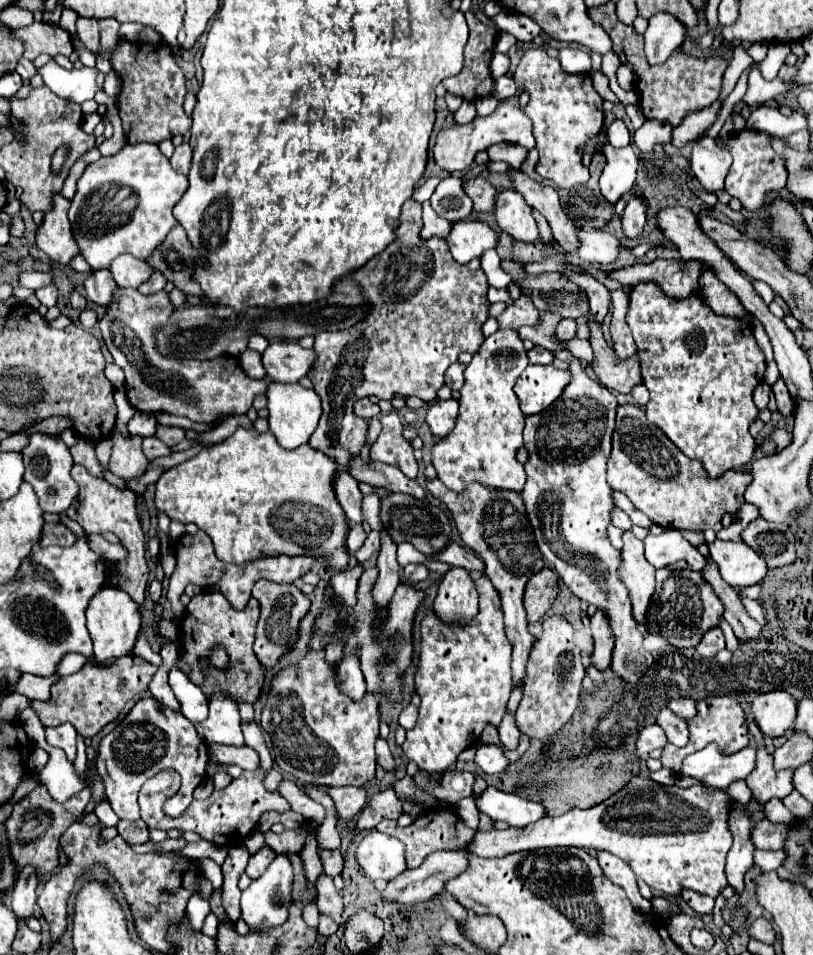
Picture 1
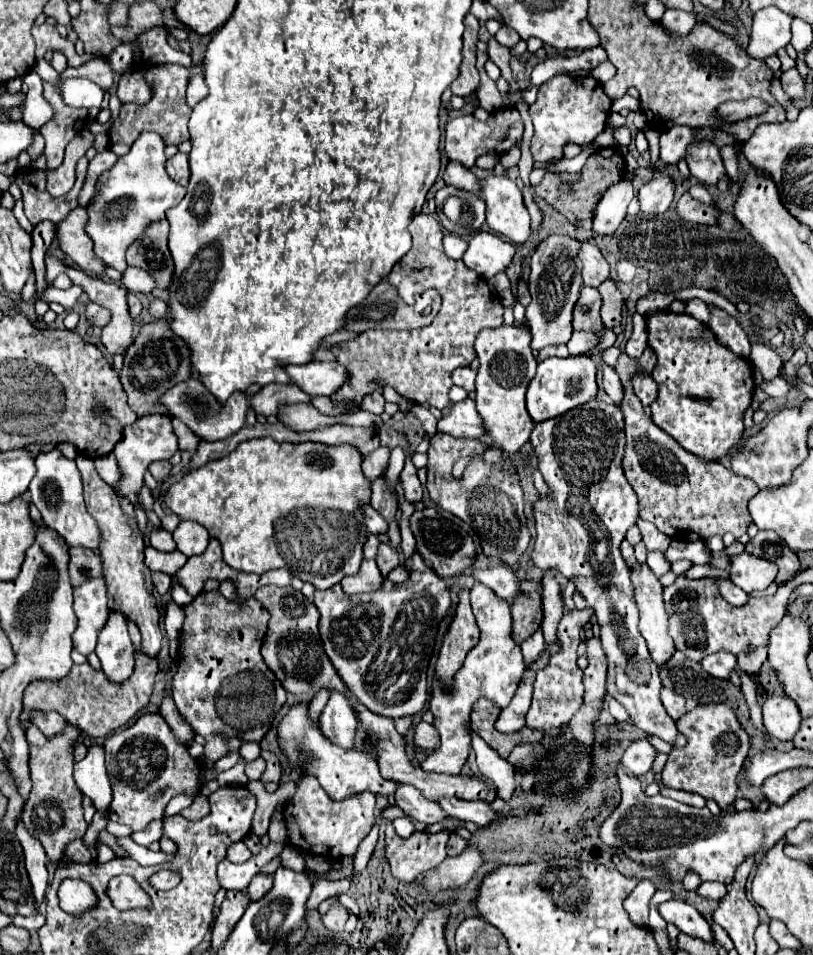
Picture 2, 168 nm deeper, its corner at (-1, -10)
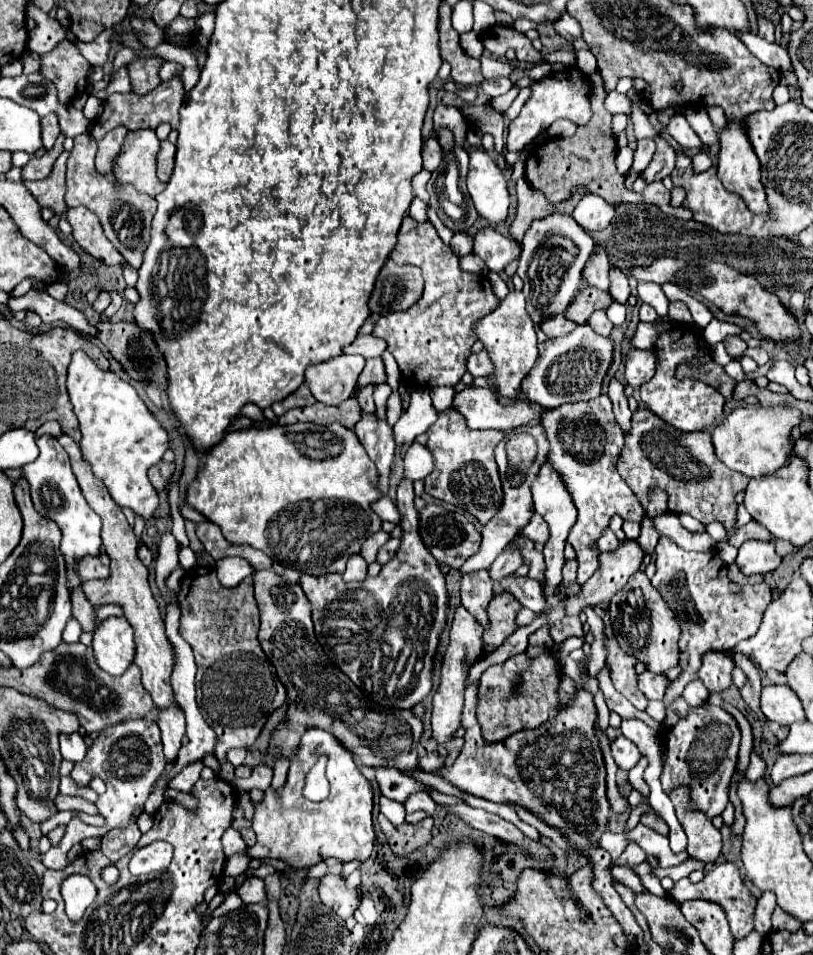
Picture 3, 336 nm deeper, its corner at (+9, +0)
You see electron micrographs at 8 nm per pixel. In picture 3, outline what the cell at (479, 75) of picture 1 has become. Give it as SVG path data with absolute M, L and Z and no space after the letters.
M442 4L440 8L440 50L442 50L442 60L446 60L452 66L452 80L460 86L476 86L484 78L480 74L480 60L470 58L460 42L458 42L458 32L452 28L450 22L452 16L452 6Z

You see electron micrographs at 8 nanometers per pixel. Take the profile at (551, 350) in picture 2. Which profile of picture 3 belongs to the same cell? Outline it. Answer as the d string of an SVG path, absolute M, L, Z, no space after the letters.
M558 316L558 320L548 320L540 326L540 330L548 336L548 338L560 338L566 336L568 332L572 332L576 328L576 324L572 320L566 320L564 316Z

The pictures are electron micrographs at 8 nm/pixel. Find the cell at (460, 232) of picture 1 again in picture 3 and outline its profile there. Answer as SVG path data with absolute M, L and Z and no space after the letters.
M480 228L474 236L472 254L482 258L492 272L500 272L510 260L518 258L520 246L512 238L504 238L494 228Z

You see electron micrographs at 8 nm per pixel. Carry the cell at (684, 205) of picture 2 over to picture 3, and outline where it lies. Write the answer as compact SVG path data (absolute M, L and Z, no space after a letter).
M594 88L594 96L590 98L594 116L586 126L580 126L576 134L570 138L546 138L540 146L530 150L526 160L526 180L530 182L530 186L542 190L552 204L568 200L578 188L586 188L590 193L604 198L609 204L648 202L660 206L662 212L670 216L692 218L692 212L688 208L684 206L674 208L670 204L670 190L666 190L662 182L652 182L640 193L628 191L624 184L624 176L618 174L614 164L618 144L610 132L612 114L606 112L604 98L606 98L604 88Z

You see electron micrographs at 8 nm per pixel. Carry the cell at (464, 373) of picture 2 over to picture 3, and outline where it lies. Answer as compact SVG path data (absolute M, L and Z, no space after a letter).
M478 352L478 354L470 354L466 360L466 372L472 374L474 378L478 376L486 376L490 374L490 360L486 356L486 352Z

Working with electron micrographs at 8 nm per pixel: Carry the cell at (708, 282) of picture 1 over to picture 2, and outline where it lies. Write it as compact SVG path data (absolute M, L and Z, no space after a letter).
M710 306L710 310L712 310L712 318L710 318L708 326L716 334L716 338L720 338L720 342L724 342L724 346L728 346L728 350L732 350L734 354L748 358L750 356L750 340L748 340L746 332L724 310L714 308L714 306Z

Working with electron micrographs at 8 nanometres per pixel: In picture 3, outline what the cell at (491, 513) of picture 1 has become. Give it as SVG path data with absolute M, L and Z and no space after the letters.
M452 408L438 414L438 420L426 430L428 442L426 448L432 452L434 470L424 478L426 494L432 498L440 498L448 504L462 506L472 516L478 518L480 524L488 524L496 516L502 506L504 490L502 480L498 476L498 466L494 462L494 448L504 438L500 430L470 430L458 412Z

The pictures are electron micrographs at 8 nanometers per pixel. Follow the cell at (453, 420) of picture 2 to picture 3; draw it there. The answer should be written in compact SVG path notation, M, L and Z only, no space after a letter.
M466 386L464 390L456 392L452 408L464 416L468 428L472 430L512 430L538 420L538 416L544 412L544 408L520 400L518 404L498 404L498 400L490 396L488 388L476 386Z

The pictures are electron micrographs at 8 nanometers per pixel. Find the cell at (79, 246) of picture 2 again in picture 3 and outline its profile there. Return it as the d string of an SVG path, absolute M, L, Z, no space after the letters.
M70 208L66 212L66 218L72 226L72 236L74 242L88 252L90 256L94 256L96 260L100 260L102 264L120 264L124 258L120 256L120 252L114 250L114 246L110 242L106 242L106 236L102 232L102 226L98 222L98 218L94 216L94 212L90 212L88 208Z

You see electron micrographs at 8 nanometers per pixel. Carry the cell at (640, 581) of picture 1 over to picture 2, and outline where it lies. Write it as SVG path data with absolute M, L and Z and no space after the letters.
M636 564L632 568L634 600L640 612L638 630L644 636L650 658L664 666L676 652L676 644L668 634L668 612L664 608L662 584L646 564Z

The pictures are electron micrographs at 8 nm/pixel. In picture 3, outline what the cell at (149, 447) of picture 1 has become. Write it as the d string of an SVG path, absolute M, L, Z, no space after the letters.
M160 460L158 464L154 464L154 466L150 468L148 478L150 478L150 482L152 482L152 486L154 486L156 490L164 490L164 488L168 486L172 474L174 474L174 464Z

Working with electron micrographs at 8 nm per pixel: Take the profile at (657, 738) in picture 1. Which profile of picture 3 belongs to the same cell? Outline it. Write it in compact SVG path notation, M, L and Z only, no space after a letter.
M618 736L618 738L610 744L610 748L612 748L612 756L614 756L616 764L618 764L622 770L634 768L634 766L638 764L640 756L642 756L640 750L638 750L638 746L636 746L632 740L628 740L626 736Z

